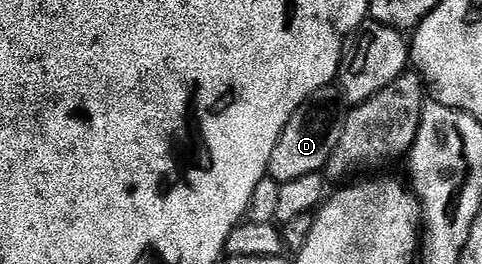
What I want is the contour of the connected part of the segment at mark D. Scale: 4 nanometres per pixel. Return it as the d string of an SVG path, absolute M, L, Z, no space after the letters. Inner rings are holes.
M338 87L318 88L303 105L289 118L285 130L279 139L279 145L273 150L273 158L267 167L268 173L277 183L293 182L293 178L302 178L304 174L323 172L329 158L341 142L341 130L345 119L345 101Z

